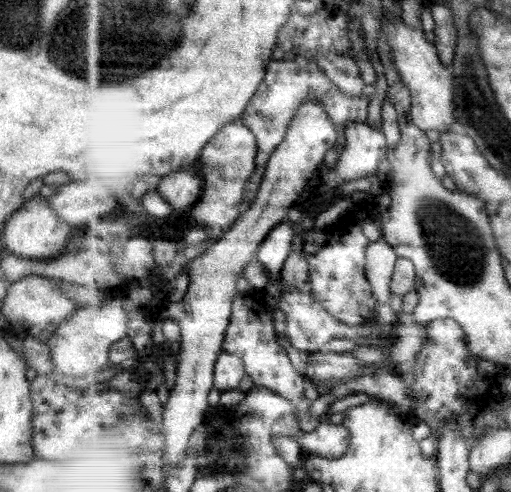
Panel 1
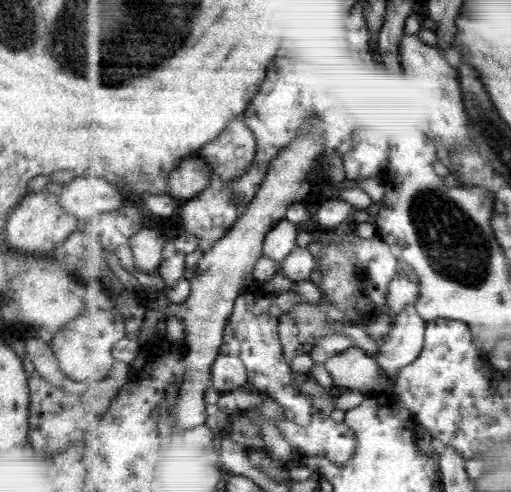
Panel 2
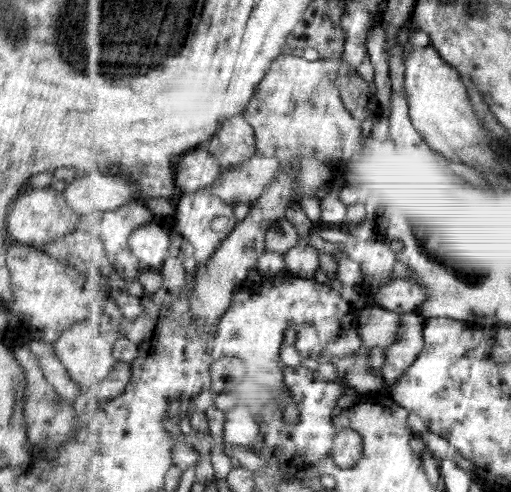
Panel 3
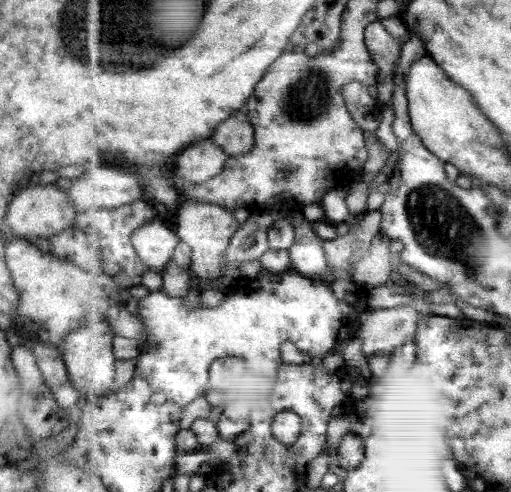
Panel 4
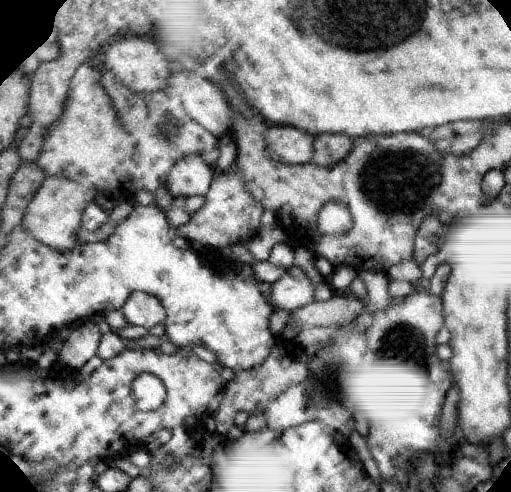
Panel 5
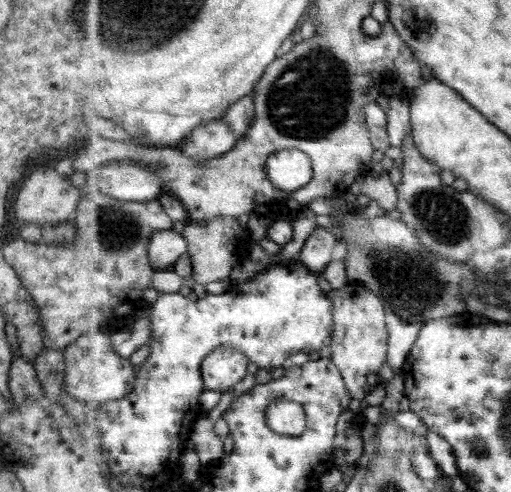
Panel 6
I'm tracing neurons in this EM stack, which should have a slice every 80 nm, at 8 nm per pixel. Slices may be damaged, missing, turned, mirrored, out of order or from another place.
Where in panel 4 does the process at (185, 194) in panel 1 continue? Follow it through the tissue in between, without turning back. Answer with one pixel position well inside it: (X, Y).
(206, 160)

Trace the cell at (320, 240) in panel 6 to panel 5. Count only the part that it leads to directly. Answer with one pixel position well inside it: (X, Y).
(295, 290)

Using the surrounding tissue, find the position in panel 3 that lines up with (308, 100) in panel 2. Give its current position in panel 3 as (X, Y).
(308, 100)

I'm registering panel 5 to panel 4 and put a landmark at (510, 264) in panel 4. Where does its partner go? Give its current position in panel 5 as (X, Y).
(418, 442)

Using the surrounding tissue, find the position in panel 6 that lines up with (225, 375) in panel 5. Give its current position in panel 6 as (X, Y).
(328, 357)

